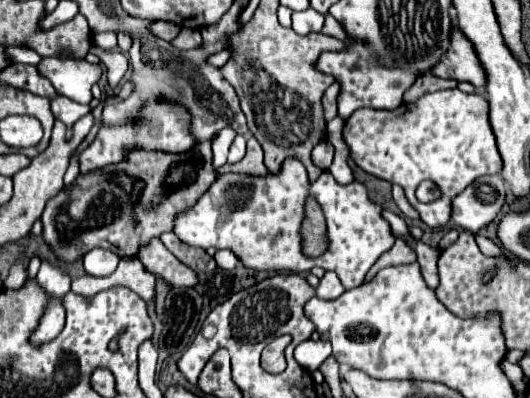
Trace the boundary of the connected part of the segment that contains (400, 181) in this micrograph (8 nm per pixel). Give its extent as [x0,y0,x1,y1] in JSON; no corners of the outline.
[344,89,502,227]

